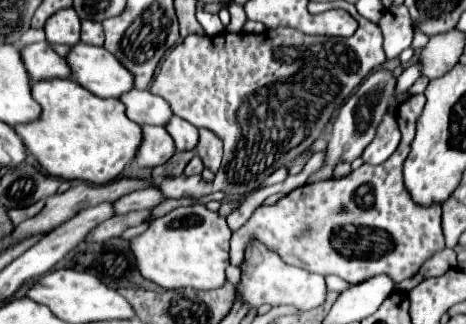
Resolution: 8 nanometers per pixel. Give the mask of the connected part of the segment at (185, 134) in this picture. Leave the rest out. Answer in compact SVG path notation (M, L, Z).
M174 116L170 120L170 126L166 126L166 130L174 138L176 150L180 150L180 152L182 150L194 150L198 146L198 138L200 138L198 128L192 126L192 124L188 124L188 122L184 122L182 118Z

